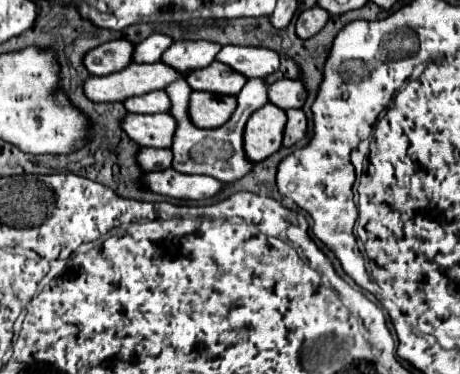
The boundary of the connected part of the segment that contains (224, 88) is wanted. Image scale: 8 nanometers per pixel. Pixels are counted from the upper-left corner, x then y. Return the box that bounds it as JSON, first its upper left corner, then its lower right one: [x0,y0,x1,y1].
[185,61,247,95]

